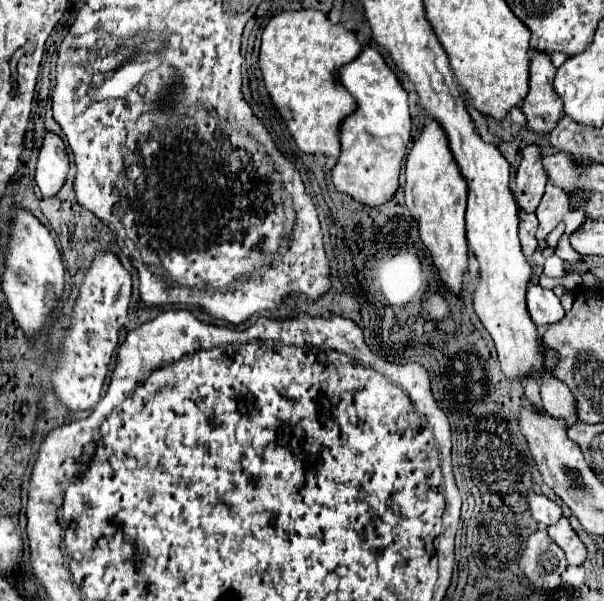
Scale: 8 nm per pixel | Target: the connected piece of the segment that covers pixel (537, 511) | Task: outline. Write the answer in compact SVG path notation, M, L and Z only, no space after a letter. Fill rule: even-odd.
M529 491L529 509L535 521L543 523L543 525L551 525L557 523L561 519L561 507L557 503L553 503L551 499L547 499L545 495L535 495L533 491Z

